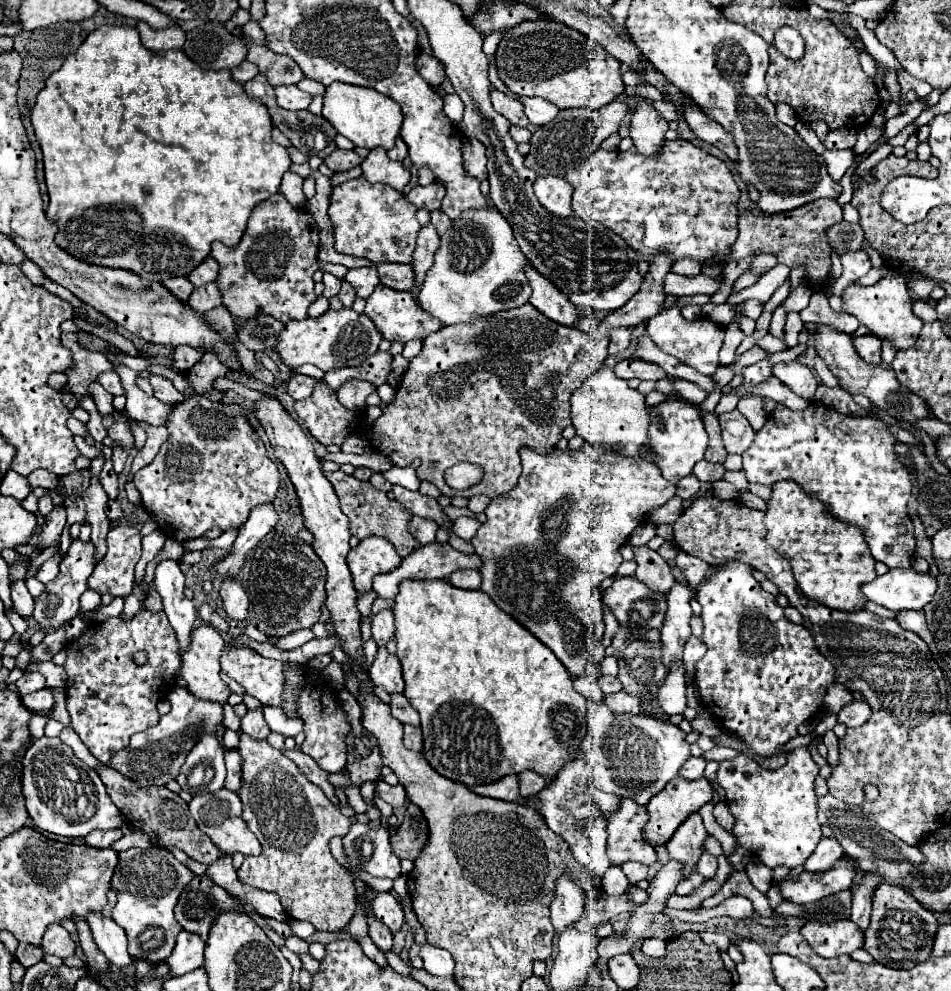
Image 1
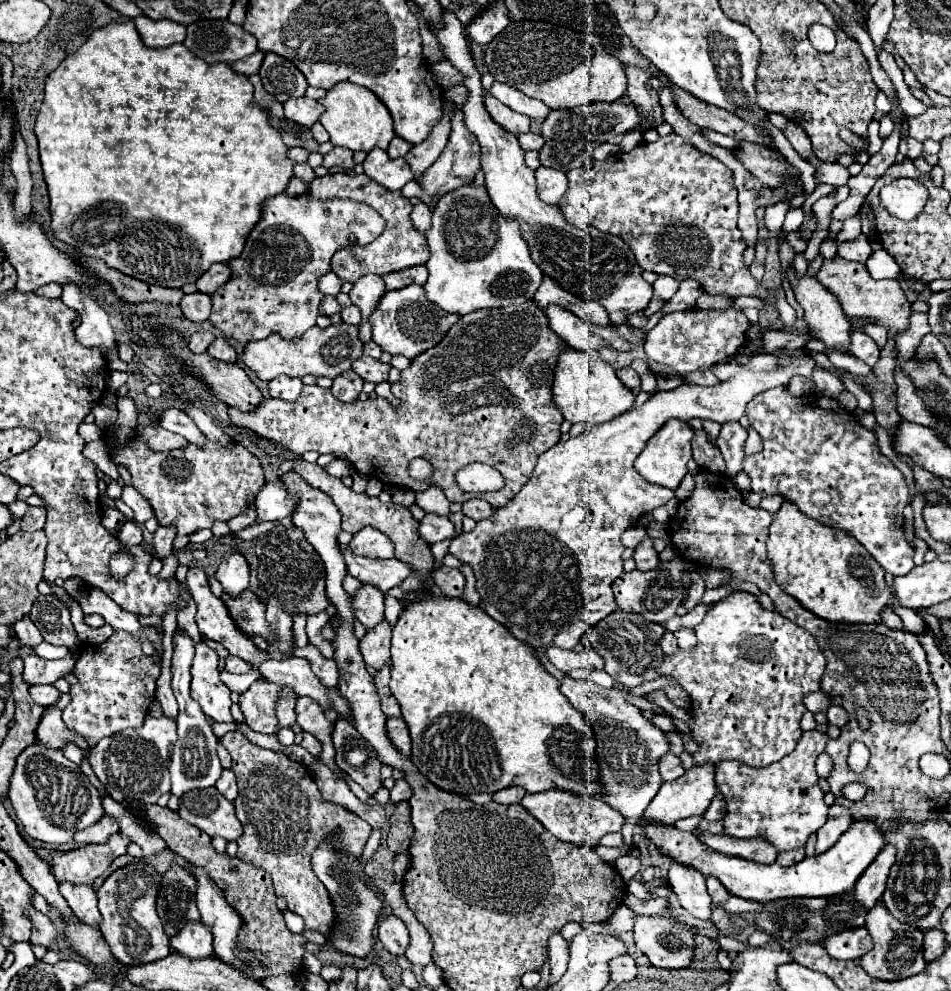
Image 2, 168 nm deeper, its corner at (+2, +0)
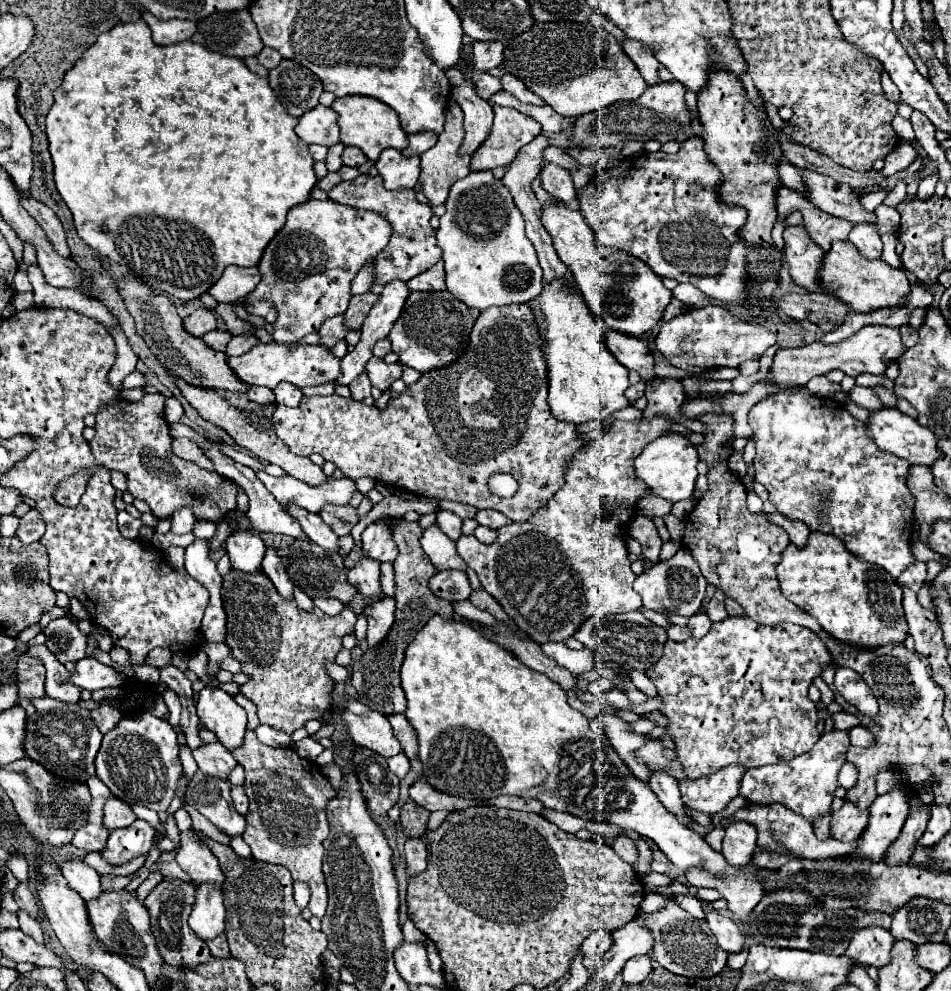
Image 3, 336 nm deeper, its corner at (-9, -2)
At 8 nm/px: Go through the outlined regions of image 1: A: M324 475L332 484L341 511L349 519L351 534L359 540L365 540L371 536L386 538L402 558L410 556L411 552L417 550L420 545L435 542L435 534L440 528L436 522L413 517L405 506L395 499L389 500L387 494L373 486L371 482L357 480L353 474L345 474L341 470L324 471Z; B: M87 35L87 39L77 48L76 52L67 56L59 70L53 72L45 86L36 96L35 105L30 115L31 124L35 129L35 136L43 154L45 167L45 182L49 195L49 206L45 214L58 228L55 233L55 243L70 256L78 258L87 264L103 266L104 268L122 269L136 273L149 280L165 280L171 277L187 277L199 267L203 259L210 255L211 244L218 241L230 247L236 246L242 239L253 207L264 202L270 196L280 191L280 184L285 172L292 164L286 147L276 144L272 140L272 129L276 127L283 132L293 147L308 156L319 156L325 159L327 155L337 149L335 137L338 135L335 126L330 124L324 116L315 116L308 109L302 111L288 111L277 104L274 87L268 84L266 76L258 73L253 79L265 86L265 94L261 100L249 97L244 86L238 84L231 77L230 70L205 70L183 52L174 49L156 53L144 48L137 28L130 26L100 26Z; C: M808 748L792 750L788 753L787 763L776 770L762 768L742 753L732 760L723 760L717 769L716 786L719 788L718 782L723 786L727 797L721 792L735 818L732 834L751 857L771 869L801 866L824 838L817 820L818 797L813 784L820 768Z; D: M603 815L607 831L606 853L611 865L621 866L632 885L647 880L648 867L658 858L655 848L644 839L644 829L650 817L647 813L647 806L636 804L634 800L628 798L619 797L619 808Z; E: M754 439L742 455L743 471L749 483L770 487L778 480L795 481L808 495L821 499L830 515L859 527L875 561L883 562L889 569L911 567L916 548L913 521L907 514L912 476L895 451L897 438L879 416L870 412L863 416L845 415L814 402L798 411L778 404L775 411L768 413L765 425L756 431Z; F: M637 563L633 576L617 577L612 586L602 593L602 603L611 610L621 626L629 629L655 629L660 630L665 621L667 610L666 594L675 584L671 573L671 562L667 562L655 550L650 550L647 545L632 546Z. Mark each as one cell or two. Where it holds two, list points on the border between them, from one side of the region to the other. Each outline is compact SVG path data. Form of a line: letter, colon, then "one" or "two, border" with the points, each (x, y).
A: two, border (413, 517), (407, 523), (407, 528), (419, 545)
B: two, border (259, 101), (267, 109), (274, 126)
C: one
D: two, border (621, 866), (630, 860), (640, 861), (648, 866)
E: one
F: two, border (634, 574), (648, 587), (665, 595)

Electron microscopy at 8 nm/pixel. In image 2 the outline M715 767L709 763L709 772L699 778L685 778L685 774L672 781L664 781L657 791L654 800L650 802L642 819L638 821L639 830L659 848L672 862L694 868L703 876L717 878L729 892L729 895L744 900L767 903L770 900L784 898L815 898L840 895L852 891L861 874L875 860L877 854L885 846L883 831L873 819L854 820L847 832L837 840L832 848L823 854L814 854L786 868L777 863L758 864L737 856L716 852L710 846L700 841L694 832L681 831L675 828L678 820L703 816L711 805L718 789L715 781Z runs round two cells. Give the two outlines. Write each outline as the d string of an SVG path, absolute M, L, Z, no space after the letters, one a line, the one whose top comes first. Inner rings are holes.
M709 763L709 772L705 776L699 776L699 778L685 778L685 774L683 774L676 780L664 781L654 800L645 809L642 821L661 823L666 825L666 827L672 827L678 820L703 816L716 793L718 793L715 781L715 767L716 765Z
M639 819L638 827L665 856L671 858L672 862L694 868L705 877L717 878L729 895L758 903L784 898L828 897L852 891L861 874L886 844L883 831L873 819L854 820L832 848L823 854L807 856L786 868L777 863L758 864L737 856L721 854L702 843L694 832L678 830L675 825L666 827L661 823L643 822Z

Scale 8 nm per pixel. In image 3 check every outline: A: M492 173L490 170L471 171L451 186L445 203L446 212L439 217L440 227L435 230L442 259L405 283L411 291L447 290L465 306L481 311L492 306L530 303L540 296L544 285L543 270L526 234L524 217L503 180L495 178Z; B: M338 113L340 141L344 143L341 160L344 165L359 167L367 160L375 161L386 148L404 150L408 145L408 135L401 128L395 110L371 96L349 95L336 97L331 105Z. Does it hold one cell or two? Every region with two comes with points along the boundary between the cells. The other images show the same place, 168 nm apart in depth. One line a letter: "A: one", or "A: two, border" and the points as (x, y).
A: two, border (442, 259), (444, 274), (446, 289)
B: two, border (345, 147), (350, 145), (357, 147), (369, 158)

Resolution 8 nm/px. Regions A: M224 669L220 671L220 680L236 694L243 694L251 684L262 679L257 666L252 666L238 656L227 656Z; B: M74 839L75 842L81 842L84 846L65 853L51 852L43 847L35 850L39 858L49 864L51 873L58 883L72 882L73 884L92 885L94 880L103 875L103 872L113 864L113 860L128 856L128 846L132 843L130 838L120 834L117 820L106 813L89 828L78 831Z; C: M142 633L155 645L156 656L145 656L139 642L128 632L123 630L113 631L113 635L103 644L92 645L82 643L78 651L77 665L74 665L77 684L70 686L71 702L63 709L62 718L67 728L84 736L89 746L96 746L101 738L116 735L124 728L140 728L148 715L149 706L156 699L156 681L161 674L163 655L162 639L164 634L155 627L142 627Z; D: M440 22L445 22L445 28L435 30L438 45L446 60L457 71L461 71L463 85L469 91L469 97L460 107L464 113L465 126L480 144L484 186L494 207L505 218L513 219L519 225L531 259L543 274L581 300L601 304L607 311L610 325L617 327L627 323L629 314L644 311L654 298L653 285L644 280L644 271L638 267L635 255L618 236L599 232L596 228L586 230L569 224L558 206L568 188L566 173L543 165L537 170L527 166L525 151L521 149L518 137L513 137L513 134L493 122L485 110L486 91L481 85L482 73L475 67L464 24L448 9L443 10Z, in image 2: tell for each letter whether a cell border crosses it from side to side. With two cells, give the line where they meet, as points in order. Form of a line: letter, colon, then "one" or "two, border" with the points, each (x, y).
A: two, border (252, 666), (249, 671), (243, 673), (225, 671)
B: two, border (119, 832), (117, 831), (106, 842), (84, 845)
C: one
D: two, border (534, 170), (535, 187), (538, 197), (542, 201), (557, 206)

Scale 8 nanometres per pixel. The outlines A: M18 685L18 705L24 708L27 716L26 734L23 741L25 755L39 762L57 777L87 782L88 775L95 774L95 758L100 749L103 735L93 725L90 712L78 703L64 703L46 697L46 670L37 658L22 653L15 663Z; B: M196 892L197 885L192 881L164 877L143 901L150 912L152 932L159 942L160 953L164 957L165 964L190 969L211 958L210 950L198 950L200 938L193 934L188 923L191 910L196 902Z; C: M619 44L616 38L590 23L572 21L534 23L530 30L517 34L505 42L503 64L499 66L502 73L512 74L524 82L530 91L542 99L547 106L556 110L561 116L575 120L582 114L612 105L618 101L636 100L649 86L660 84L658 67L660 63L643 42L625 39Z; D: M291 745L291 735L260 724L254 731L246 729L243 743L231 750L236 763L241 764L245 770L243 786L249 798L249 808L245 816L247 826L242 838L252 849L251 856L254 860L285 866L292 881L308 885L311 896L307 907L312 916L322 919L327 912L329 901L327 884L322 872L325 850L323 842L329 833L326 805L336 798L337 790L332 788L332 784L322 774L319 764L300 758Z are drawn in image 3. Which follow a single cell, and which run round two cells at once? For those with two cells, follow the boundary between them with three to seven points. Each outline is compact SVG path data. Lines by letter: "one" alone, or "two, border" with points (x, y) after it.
A: two, border (45, 697), (37, 698), (32, 703), (35, 712), (27, 718)
B: one
C: two, border (621, 45), (625, 54), (634, 64), (648, 87)
D: two, border (254, 731), (255, 735), (263, 743), (274, 747), (290, 747)

